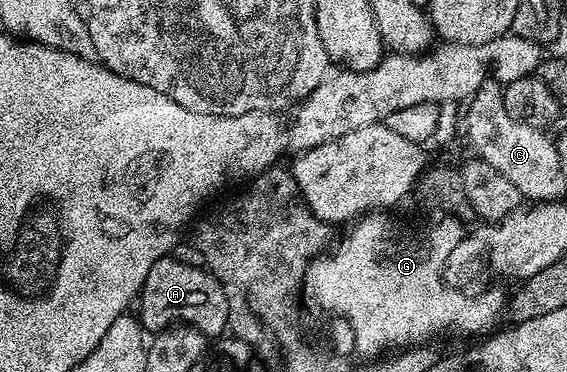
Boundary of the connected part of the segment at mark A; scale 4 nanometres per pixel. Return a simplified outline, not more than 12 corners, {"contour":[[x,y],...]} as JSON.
{"contour":[[174,258],[150,266],[138,320],[206,338],[228,328],[220,281]]}

